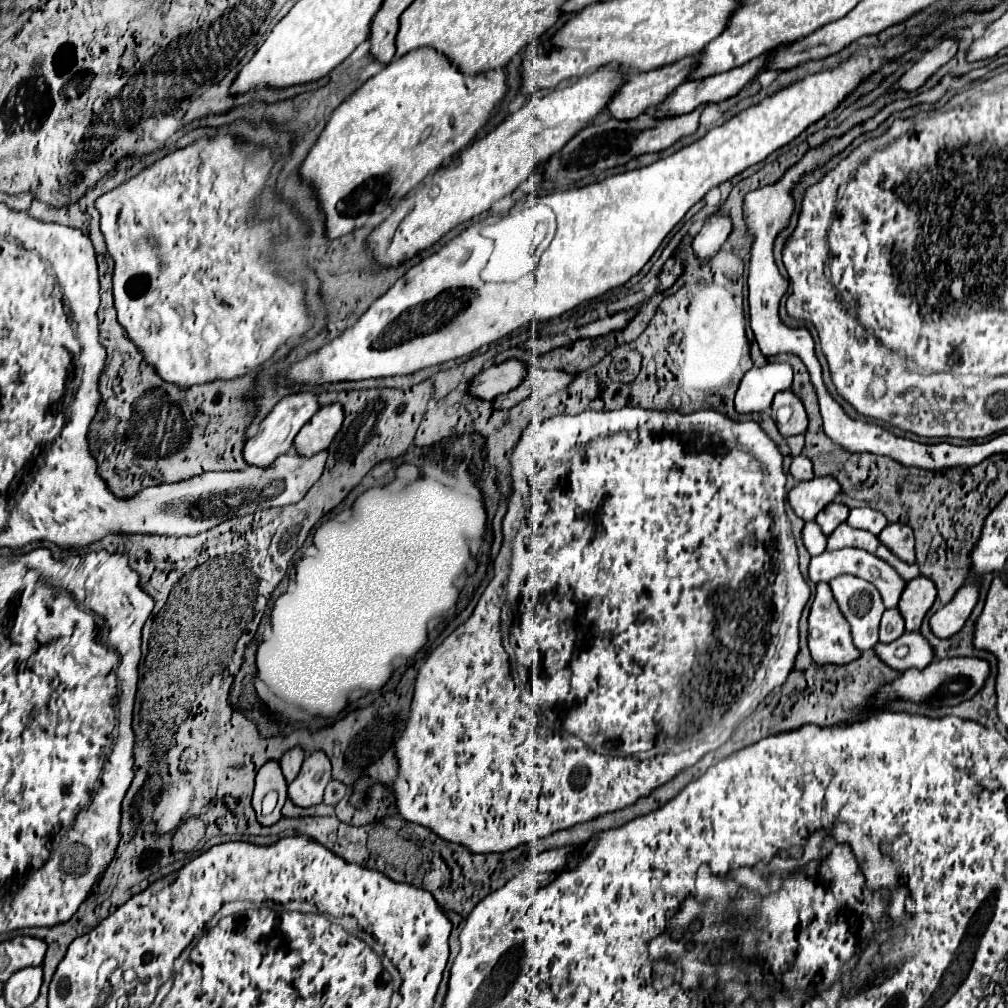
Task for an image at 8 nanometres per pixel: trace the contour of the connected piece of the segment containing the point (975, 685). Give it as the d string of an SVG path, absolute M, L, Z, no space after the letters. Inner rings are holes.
M945 658L945 660L933 660L927 668L923 670L905 670L901 674L899 680L895 680L895 684L883 688L883 692L879 692L875 704L881 706L883 700L887 698L905 698L905 700L913 700L913 702L921 702L921 700L931 700L935 706L943 704L943 706L955 706L961 704L969 698L973 698L985 684L985 680L989 678L989 662L983 658Z

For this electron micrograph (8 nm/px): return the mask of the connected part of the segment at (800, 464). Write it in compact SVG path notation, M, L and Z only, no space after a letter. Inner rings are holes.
M799 454L799 456L795 456L795 458L791 460L789 472L793 474L793 478L795 478L797 482L801 482L801 480L811 480L811 478L813 478L813 464L811 464L811 460L809 460L807 456Z

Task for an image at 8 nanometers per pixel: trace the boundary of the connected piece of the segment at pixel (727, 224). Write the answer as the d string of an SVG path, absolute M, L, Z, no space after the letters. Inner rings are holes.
M709 216L705 220L705 226L701 228L701 232L693 238L695 256L699 260L713 258L721 250L721 246L725 244L729 232L731 232L731 220L729 218Z

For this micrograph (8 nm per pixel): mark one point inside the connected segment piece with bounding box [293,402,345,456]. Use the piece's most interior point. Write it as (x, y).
(316, 435)

